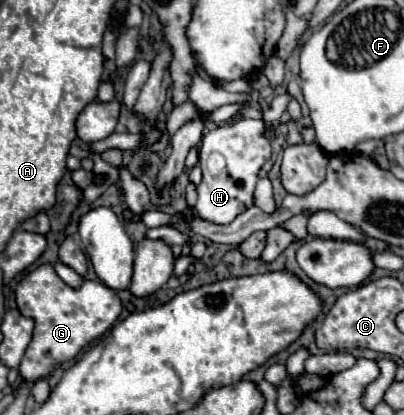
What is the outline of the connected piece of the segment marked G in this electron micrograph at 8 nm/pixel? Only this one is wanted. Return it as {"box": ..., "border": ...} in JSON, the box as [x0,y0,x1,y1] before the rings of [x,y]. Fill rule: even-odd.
{"box":[17,264,121,380],"border":[[[45,264],[27,274],[17,286],[17,306],[21,314],[35,320],[33,340],[27,347],[18,371],[27,380],[49,376],[53,364],[75,358],[87,344],[103,336],[121,314],[121,300],[115,290],[107,288],[99,280],[85,280],[81,288],[69,288],[53,270]]]}

